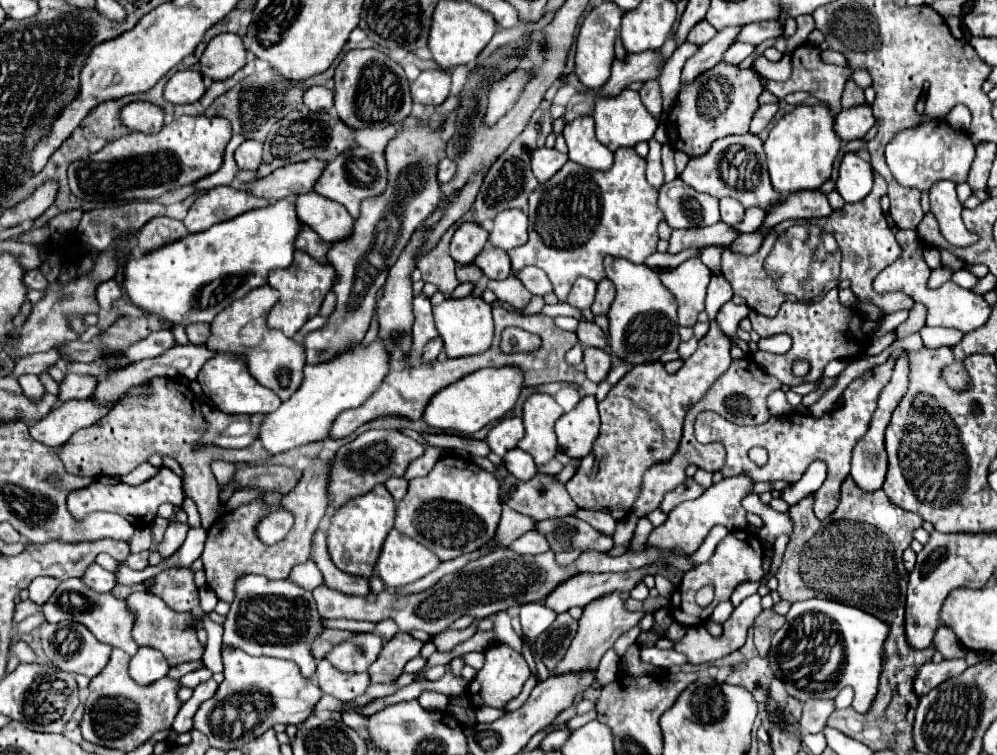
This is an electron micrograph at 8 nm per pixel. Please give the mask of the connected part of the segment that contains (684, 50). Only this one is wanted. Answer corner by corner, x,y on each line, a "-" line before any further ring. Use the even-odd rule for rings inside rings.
686,41
666,61
666,65
664,65
664,69
658,77
662,99
664,99
664,111
670,111
670,107
674,105
674,101
678,97
678,91
680,91
680,69
684,67
684,61
688,57
692,57
692,53
696,53
696,49
698,49
698,45
692,45
692,43

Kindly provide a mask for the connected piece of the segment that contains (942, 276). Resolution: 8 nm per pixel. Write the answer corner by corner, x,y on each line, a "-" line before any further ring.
940,265
938,269
934,269
932,271
932,275
930,275
930,287
940,287
944,281
948,281
950,277
952,277
952,269
950,267
946,267
946,265

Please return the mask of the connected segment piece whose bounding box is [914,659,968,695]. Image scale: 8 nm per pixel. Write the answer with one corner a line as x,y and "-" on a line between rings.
944,659
940,663
926,663
920,667
920,673
914,681
914,693
916,695
926,695
930,693
934,687
938,687
942,681
960,675
966,669
966,661
964,659

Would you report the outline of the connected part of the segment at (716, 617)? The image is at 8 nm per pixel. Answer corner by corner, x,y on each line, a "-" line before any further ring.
730,600
724,601
724,603
720,603
720,605
714,609
714,613
712,613
710,619
716,621
716,623
724,623
724,621
730,617
732,609
734,609
734,605
730,603

